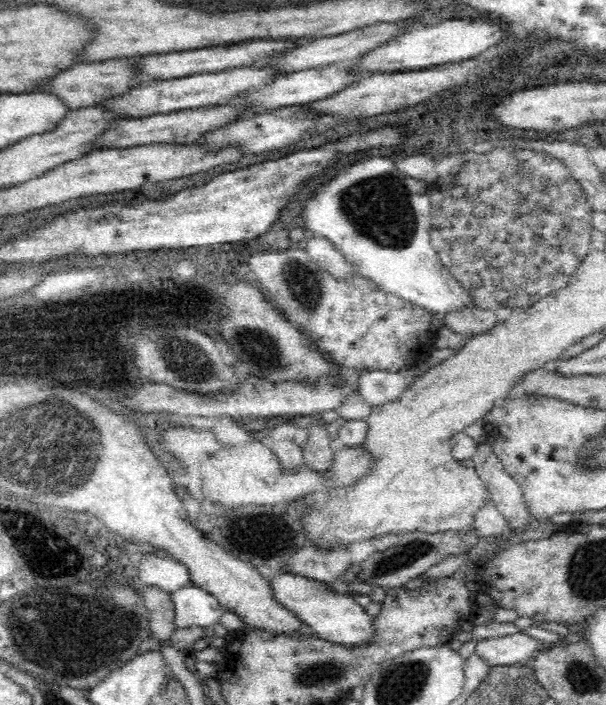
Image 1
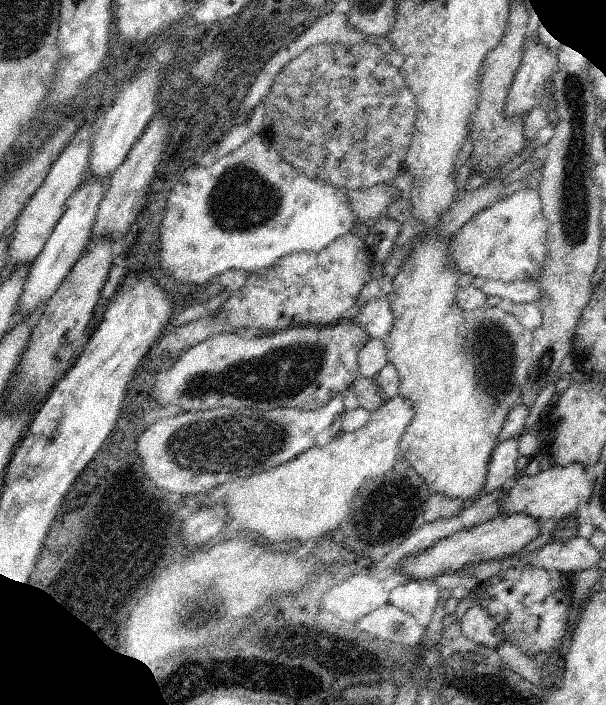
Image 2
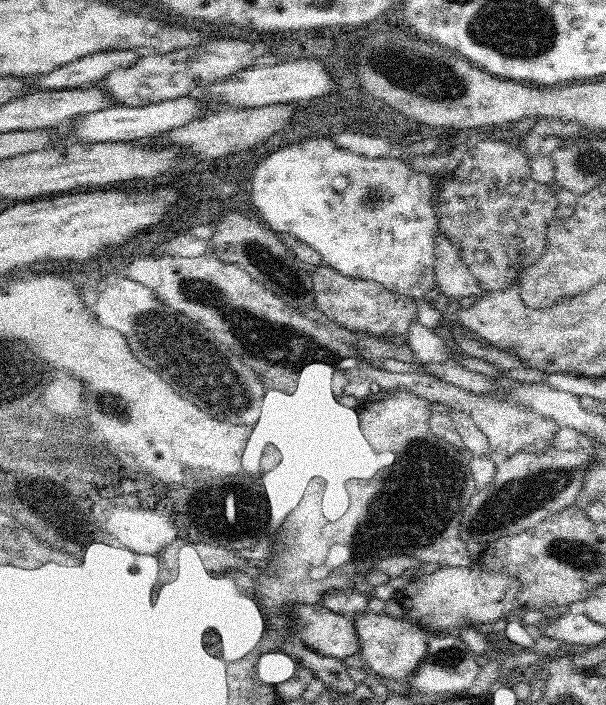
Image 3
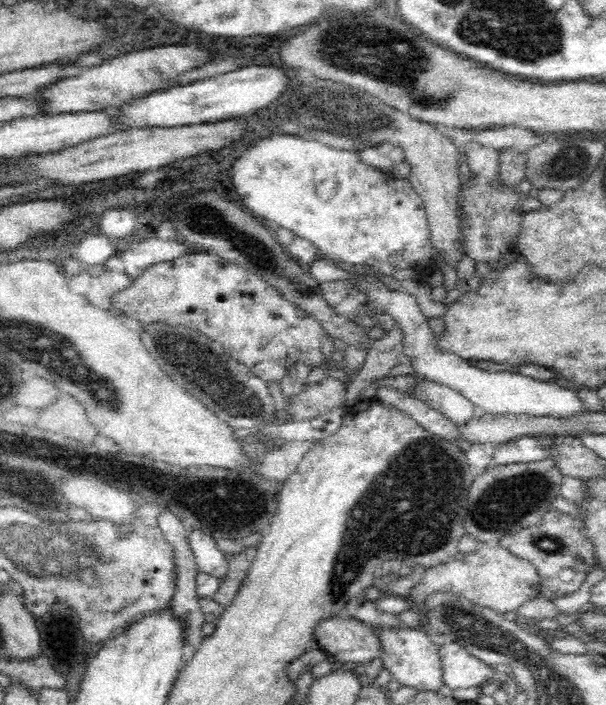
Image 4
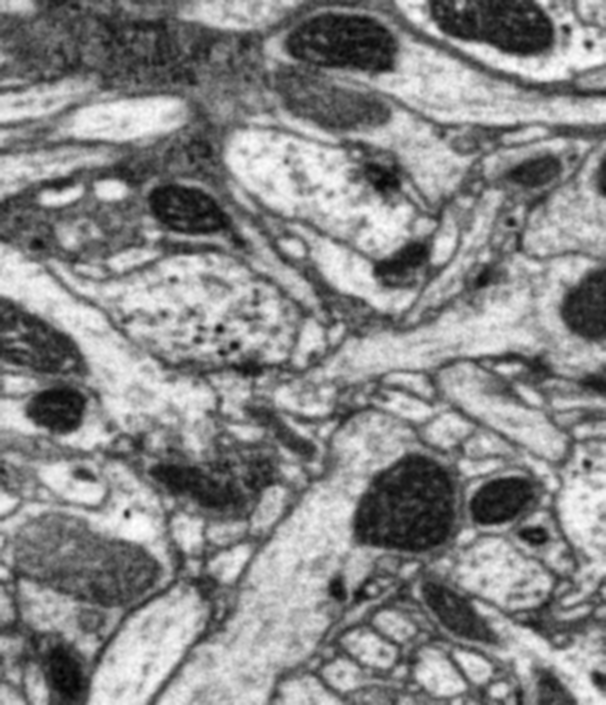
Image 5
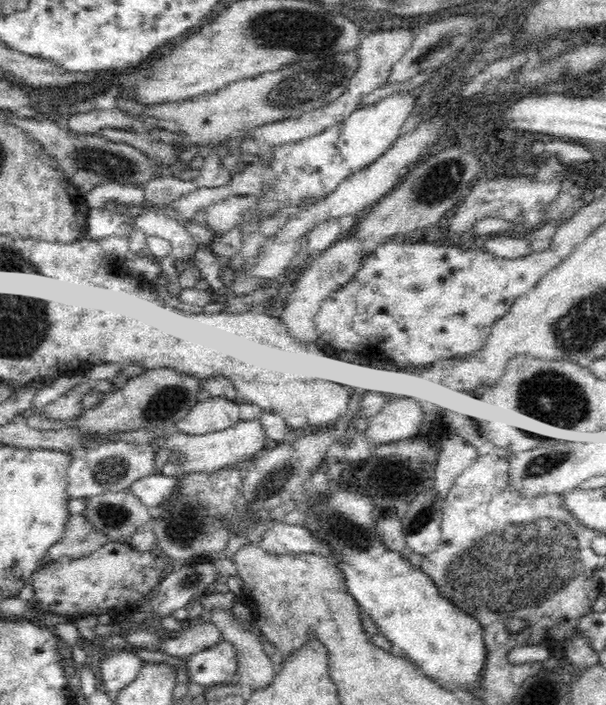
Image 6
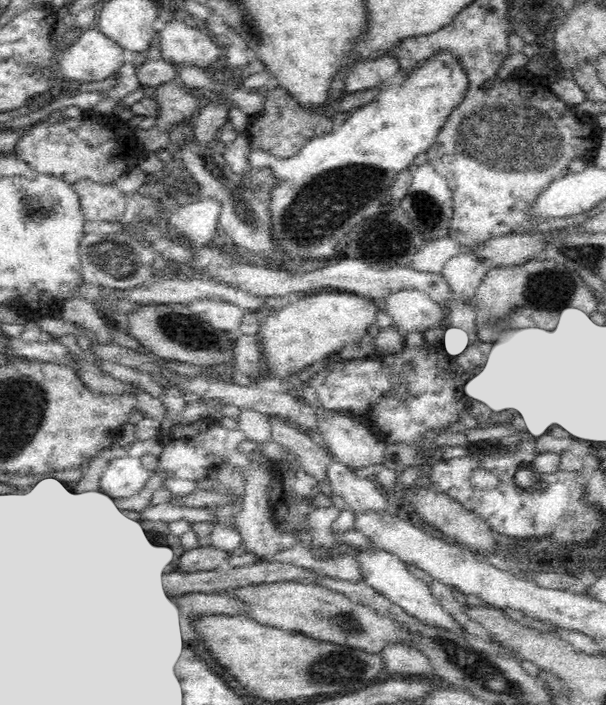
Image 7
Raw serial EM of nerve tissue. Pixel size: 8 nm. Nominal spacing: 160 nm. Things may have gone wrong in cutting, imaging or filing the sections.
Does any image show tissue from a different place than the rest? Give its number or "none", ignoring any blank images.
none

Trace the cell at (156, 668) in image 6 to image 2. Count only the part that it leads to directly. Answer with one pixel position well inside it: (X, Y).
(554, 493)

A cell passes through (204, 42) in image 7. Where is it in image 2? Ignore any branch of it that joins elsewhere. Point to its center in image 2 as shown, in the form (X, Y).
(505, 533)

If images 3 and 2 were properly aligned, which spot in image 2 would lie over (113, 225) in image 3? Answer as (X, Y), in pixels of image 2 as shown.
(81, 408)

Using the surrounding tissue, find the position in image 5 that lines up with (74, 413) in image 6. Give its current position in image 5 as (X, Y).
(527, 397)

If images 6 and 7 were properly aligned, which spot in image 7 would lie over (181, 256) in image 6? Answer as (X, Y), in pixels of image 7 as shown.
(183, 447)

